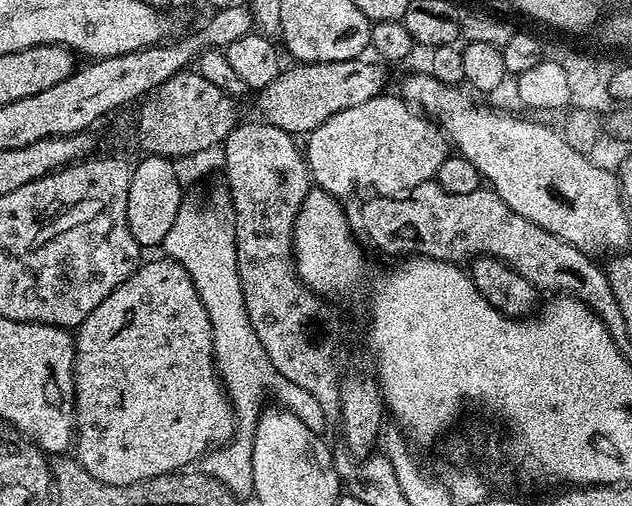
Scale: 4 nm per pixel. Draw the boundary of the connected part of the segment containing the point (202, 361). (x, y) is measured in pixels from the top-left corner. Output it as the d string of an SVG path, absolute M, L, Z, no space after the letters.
M160 257L150 263L142 262L137 272L123 285L112 291L101 304L90 313L81 326L76 328L75 365L73 380L75 381L75 458L78 463L95 477L95 481L103 481L107 485L131 485L135 481L143 481L147 477L166 475L168 471L180 471L202 458L214 445L224 445L234 438L235 416L229 394L225 392L225 384L217 374L217 362L213 359L213 330L207 309L183 265L173 259Z

